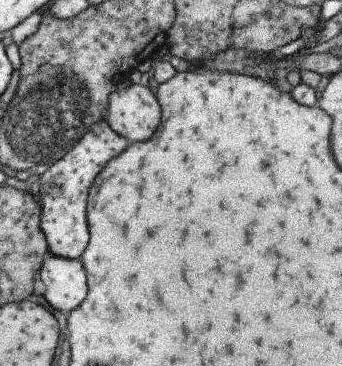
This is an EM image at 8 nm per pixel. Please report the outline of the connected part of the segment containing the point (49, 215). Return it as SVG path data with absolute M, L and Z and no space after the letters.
M105 119L90 124L76 143L48 169L39 175L38 204L41 209L39 228L44 234L48 253L68 259L76 259L88 241L86 225L86 195L90 181L104 167L108 159L118 155L126 147L126 139L120 137Z

